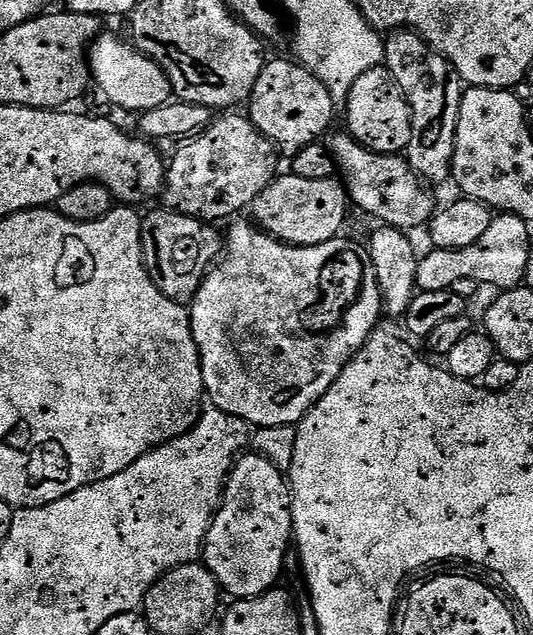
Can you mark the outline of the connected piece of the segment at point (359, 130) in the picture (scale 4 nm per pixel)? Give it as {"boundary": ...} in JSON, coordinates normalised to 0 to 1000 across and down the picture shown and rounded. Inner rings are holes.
{"boundary":[[[724,102],[700,107],[675,120],[662,132],[659,151],[649,162],[649,209],[670,219],[689,236],[709,243],[754,244],[767,233],[775,214],[775,189],[767,157],[745,132],[745,126],[726,112]]]}

